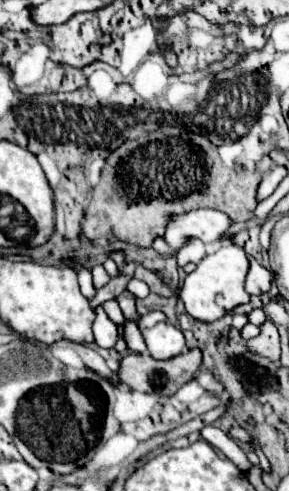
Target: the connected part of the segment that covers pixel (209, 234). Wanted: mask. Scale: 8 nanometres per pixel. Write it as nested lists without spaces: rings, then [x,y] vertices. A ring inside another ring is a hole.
[[[196,209],[184,215],[174,215],[164,233],[170,251],[176,253],[188,237],[200,237],[204,243],[216,243],[228,235],[232,221],[226,213],[216,209]]]

